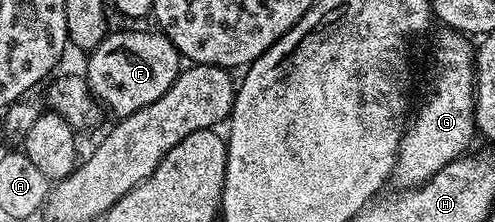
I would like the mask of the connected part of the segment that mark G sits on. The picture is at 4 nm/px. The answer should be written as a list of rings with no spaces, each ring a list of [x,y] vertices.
[[[450,29],[440,30],[440,35],[435,39],[435,68],[431,71],[431,88],[427,91],[427,96],[423,99],[423,104],[419,107],[419,112],[414,112],[413,118],[410,120],[409,126],[403,133],[403,140],[399,146],[399,156],[395,162],[395,169],[393,172],[394,182],[399,182],[398,186],[403,189],[410,189],[412,187],[418,187],[420,183],[425,183],[427,180],[432,179],[435,174],[441,169],[445,169],[445,165],[449,165],[455,159],[460,158],[468,150],[467,147],[471,143],[471,138],[476,138],[477,128],[475,125],[475,52],[476,48],[473,46],[472,40],[468,36],[453,31]]]

